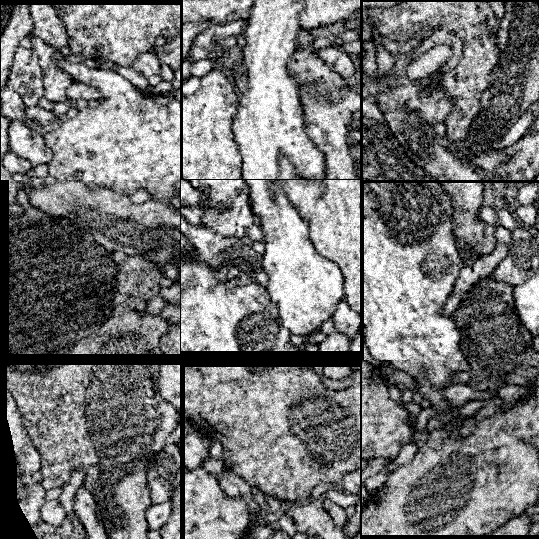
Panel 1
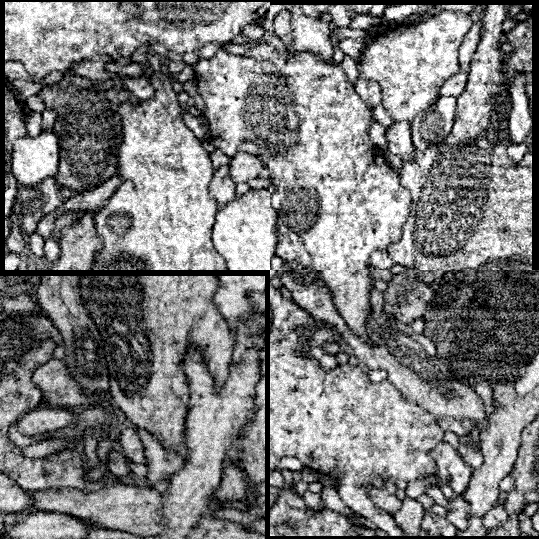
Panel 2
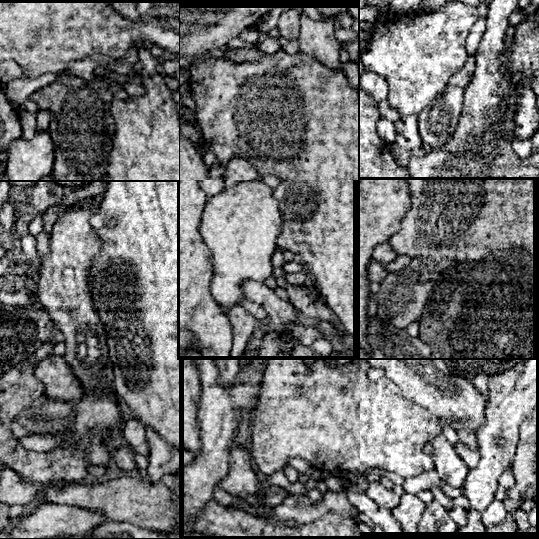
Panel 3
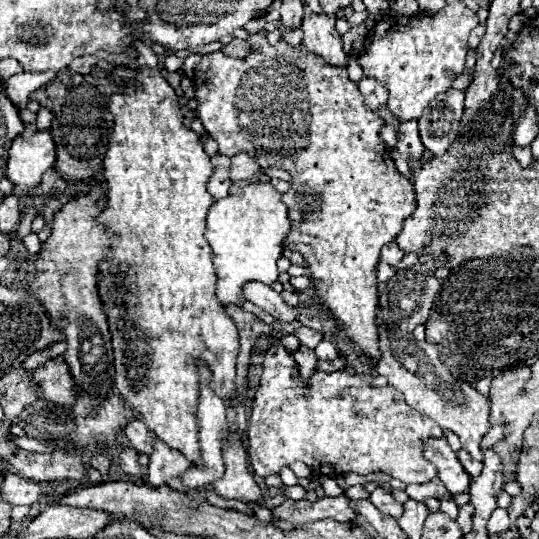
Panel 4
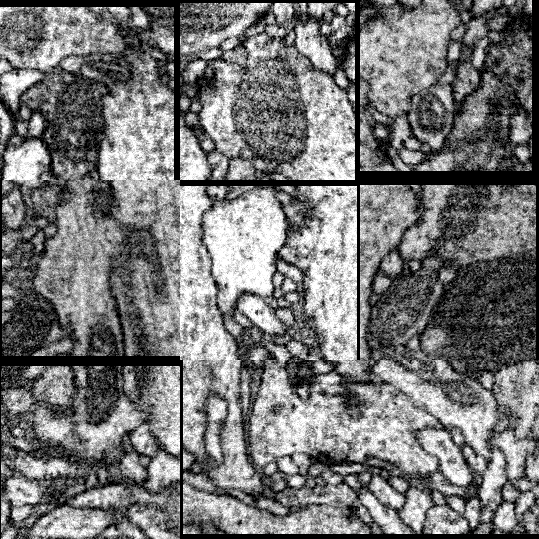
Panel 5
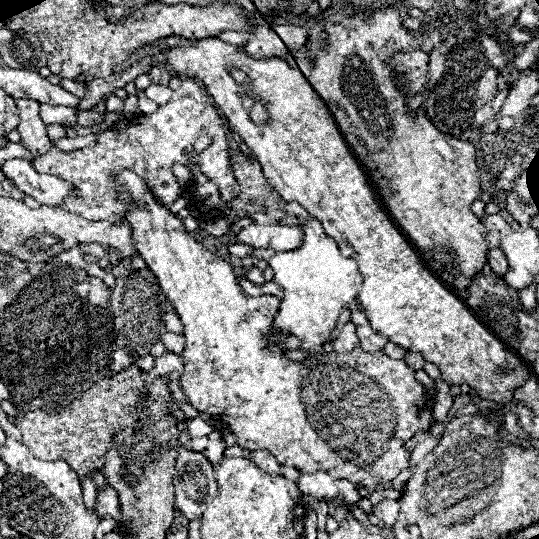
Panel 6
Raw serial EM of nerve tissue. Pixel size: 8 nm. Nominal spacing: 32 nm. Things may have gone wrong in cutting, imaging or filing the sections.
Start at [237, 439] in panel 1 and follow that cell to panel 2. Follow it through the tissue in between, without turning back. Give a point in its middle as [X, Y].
[338, 201]

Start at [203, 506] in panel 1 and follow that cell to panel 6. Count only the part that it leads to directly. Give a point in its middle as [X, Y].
[253, 520]

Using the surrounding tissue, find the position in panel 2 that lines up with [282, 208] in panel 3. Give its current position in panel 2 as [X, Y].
[281, 216]

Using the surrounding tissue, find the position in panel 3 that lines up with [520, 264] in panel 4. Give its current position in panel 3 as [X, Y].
[514, 263]

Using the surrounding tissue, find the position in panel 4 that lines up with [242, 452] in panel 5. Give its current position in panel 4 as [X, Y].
[242, 461]

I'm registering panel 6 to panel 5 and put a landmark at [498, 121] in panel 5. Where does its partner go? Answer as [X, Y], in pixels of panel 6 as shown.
[133, 506]

